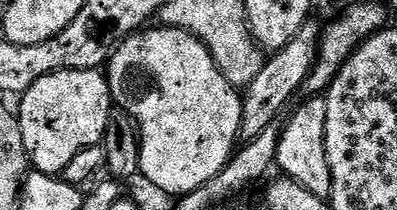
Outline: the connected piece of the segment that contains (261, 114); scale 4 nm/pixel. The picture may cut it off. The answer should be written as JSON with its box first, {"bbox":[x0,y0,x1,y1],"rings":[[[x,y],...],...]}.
{"bbox":[241,19,323,142],"rings":[[[310,19],[297,35],[282,49],[274,52],[268,58],[263,67],[263,71],[259,71],[259,75],[255,75],[255,79],[244,86],[243,96],[241,99],[241,135],[242,142],[250,141],[260,135],[262,131],[267,131],[267,127],[271,127],[278,120],[277,116],[285,109],[285,104],[292,99],[298,92],[302,92],[305,80],[309,78],[309,72],[313,70],[314,63],[317,62],[317,43],[321,39],[323,32],[322,26],[315,23],[316,20]]]}

